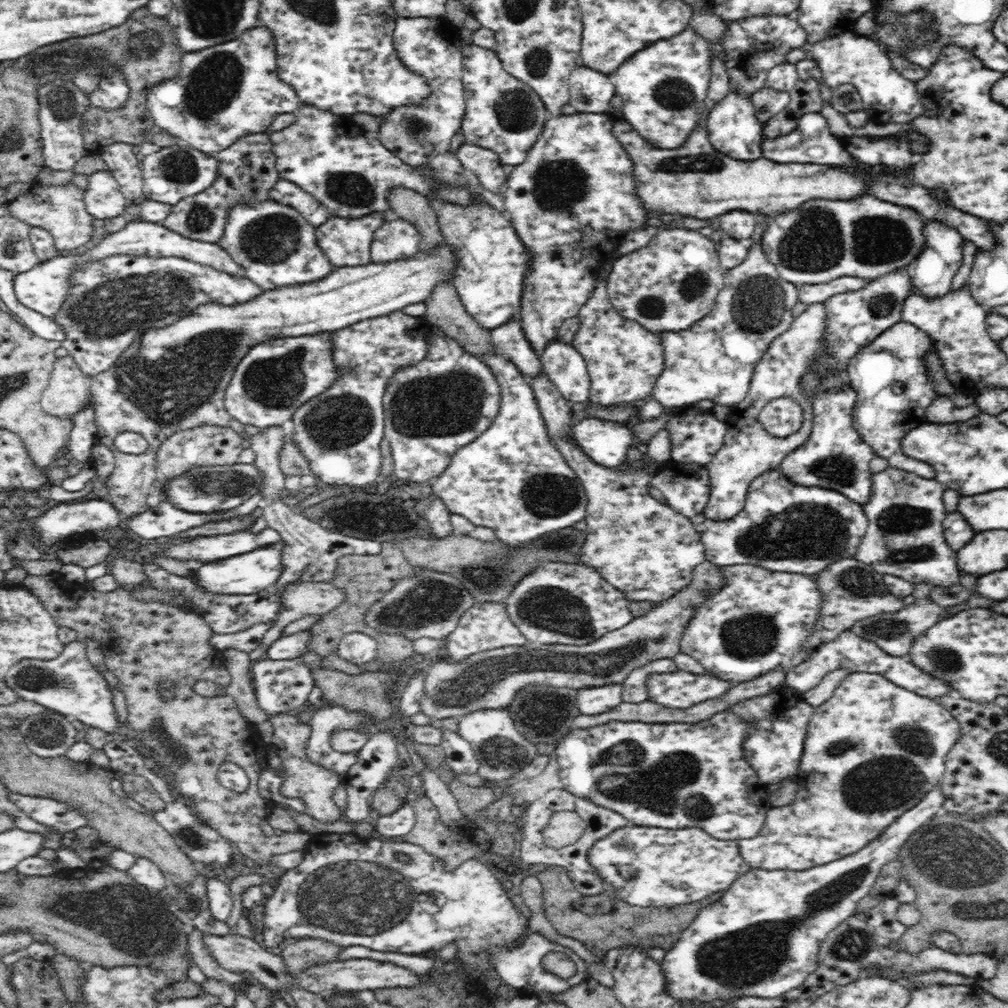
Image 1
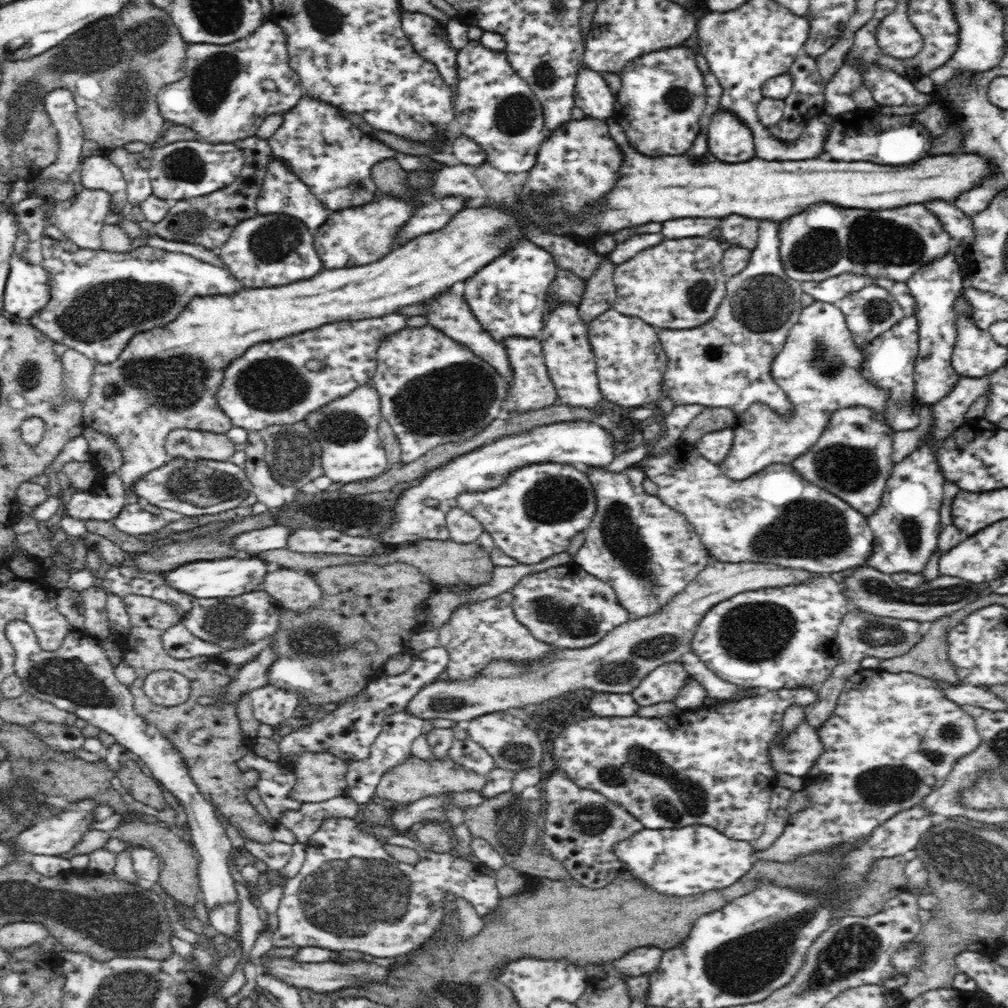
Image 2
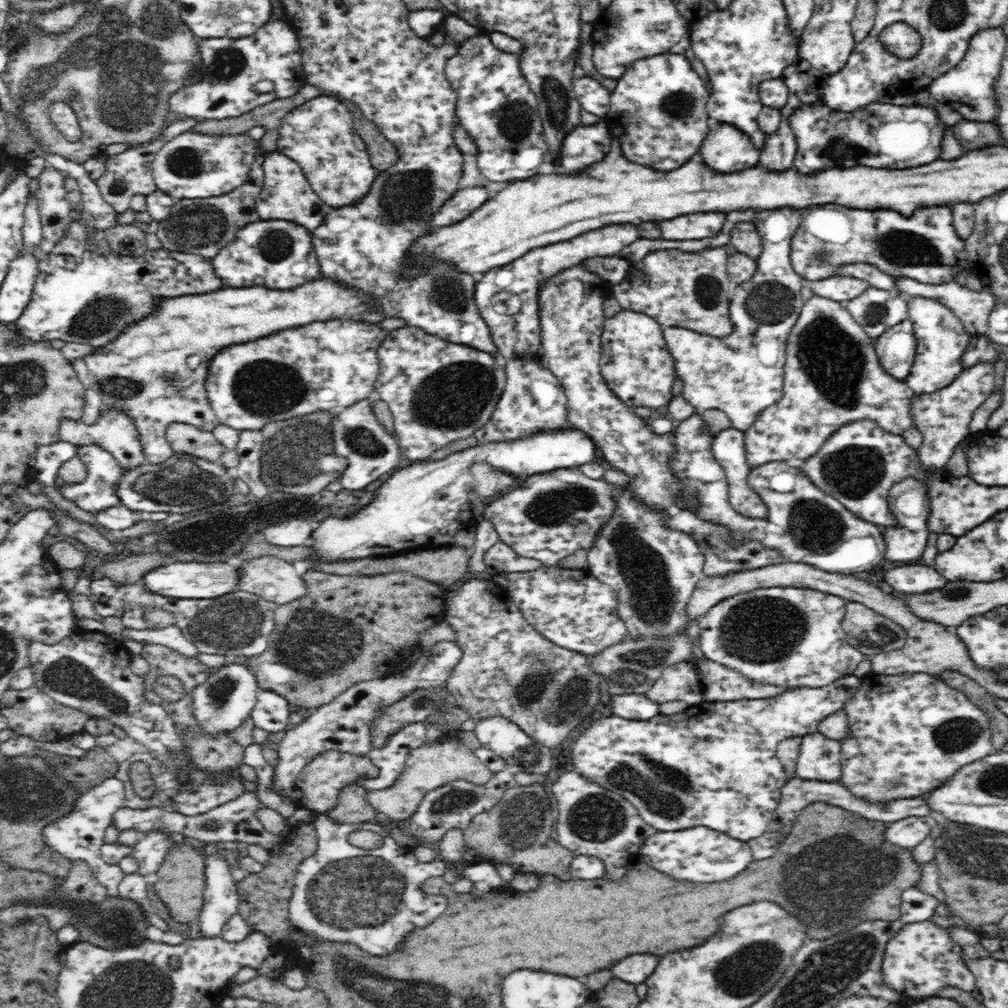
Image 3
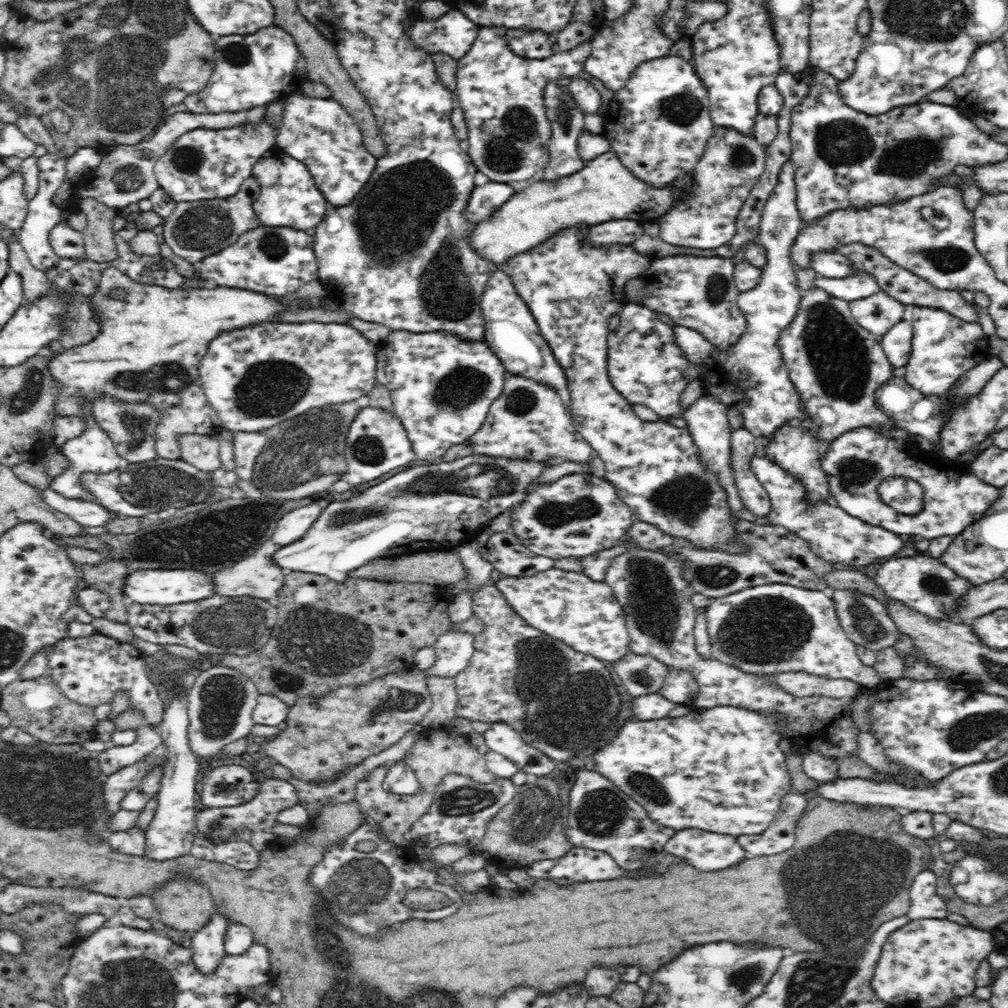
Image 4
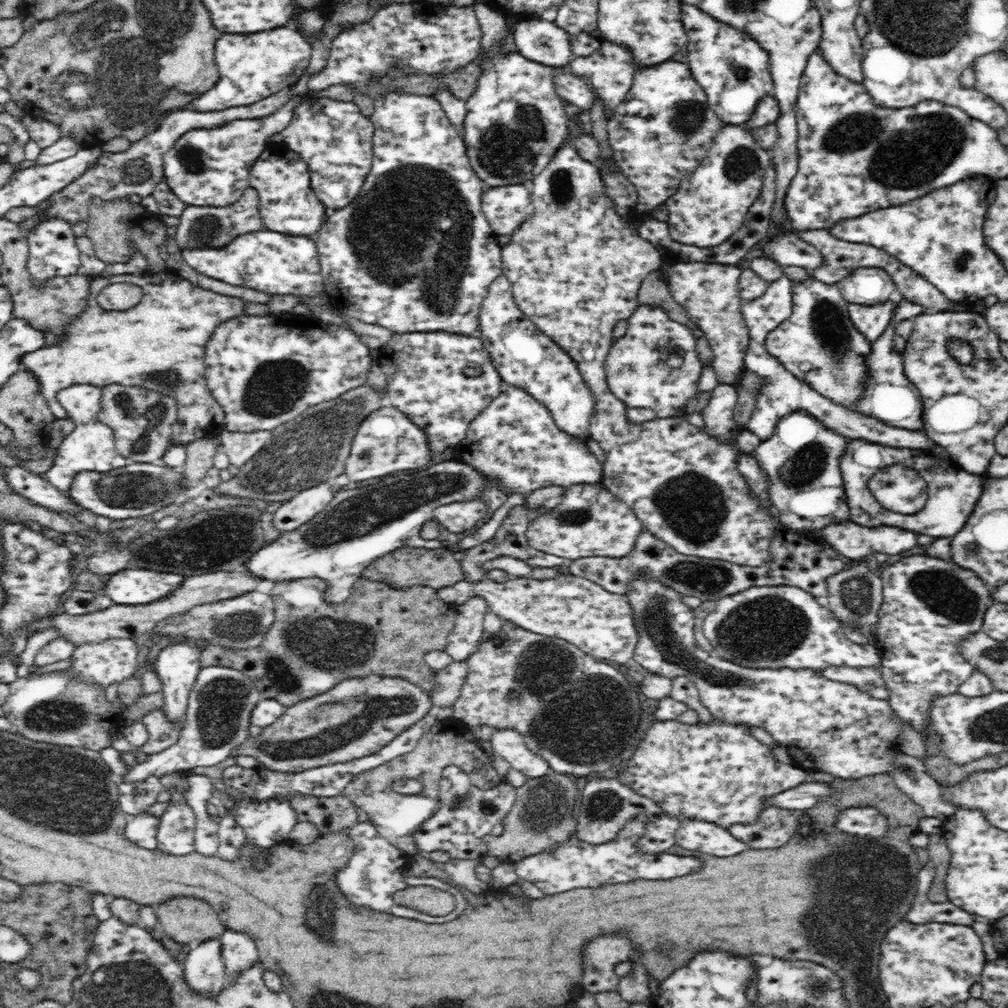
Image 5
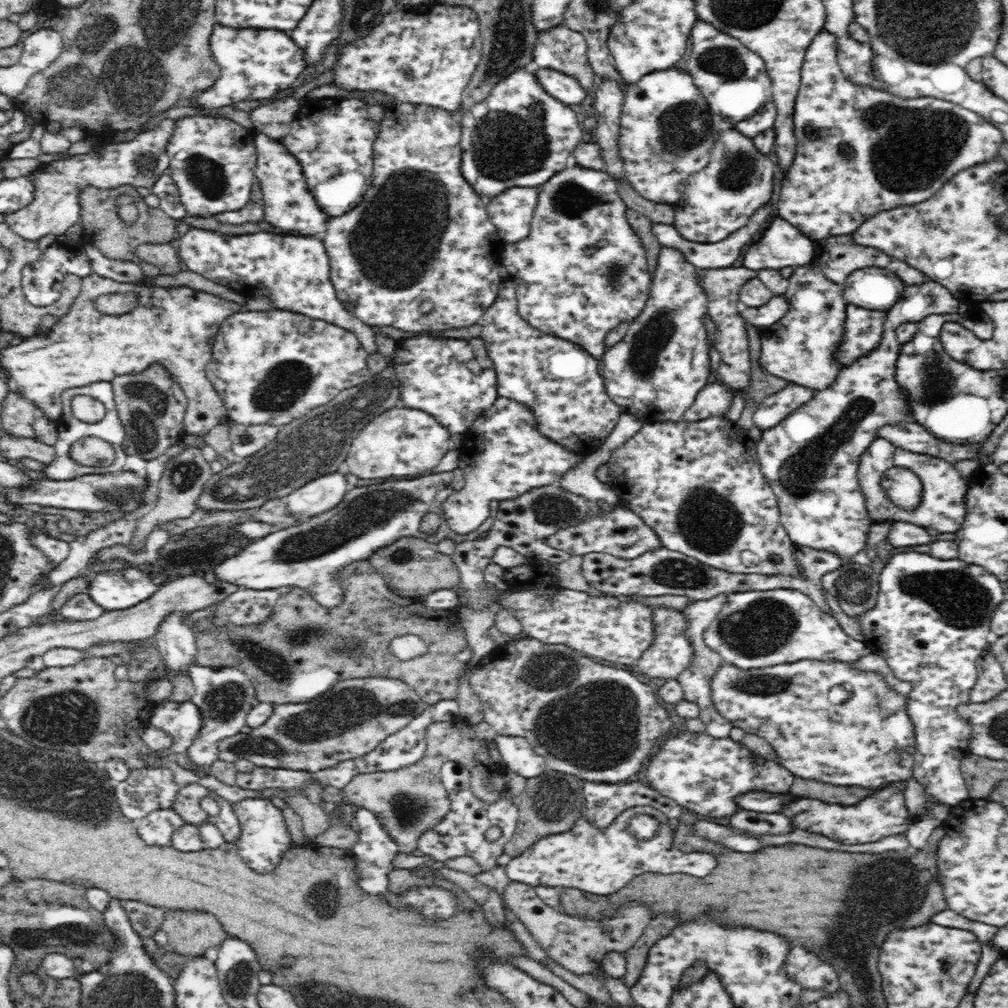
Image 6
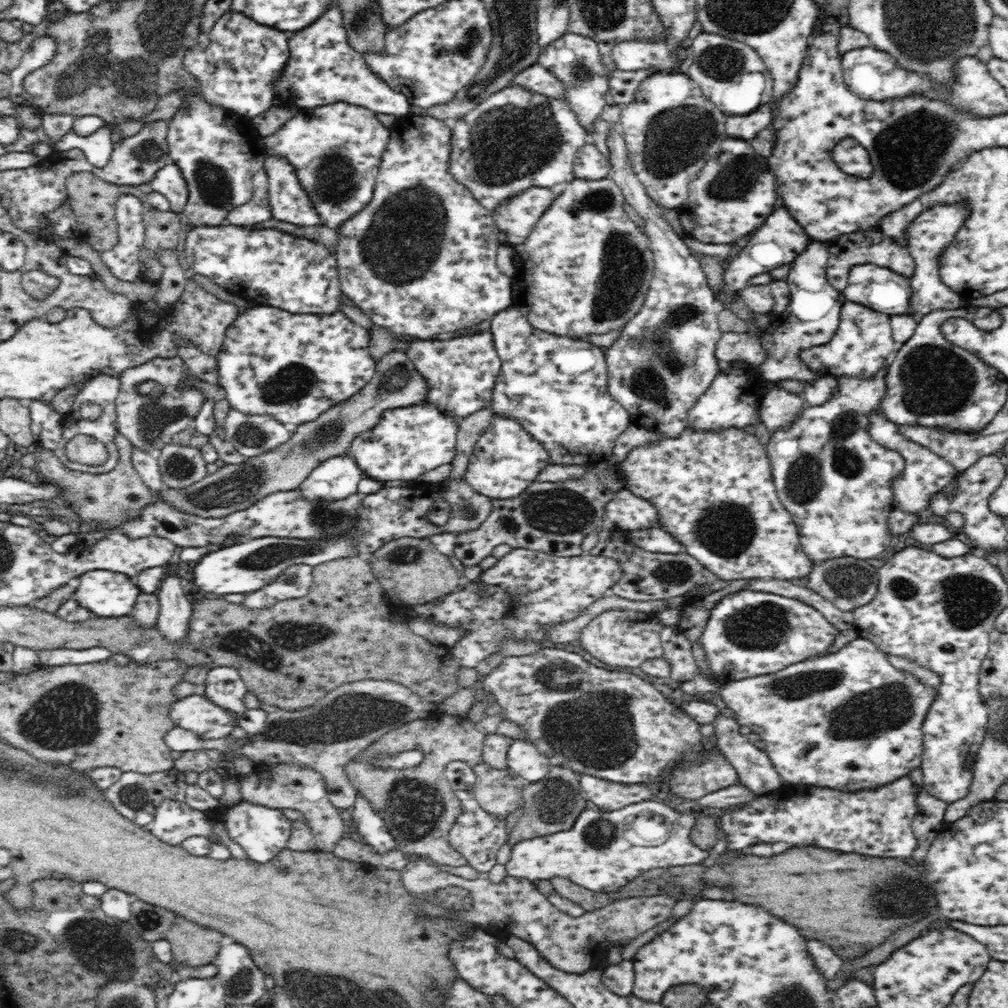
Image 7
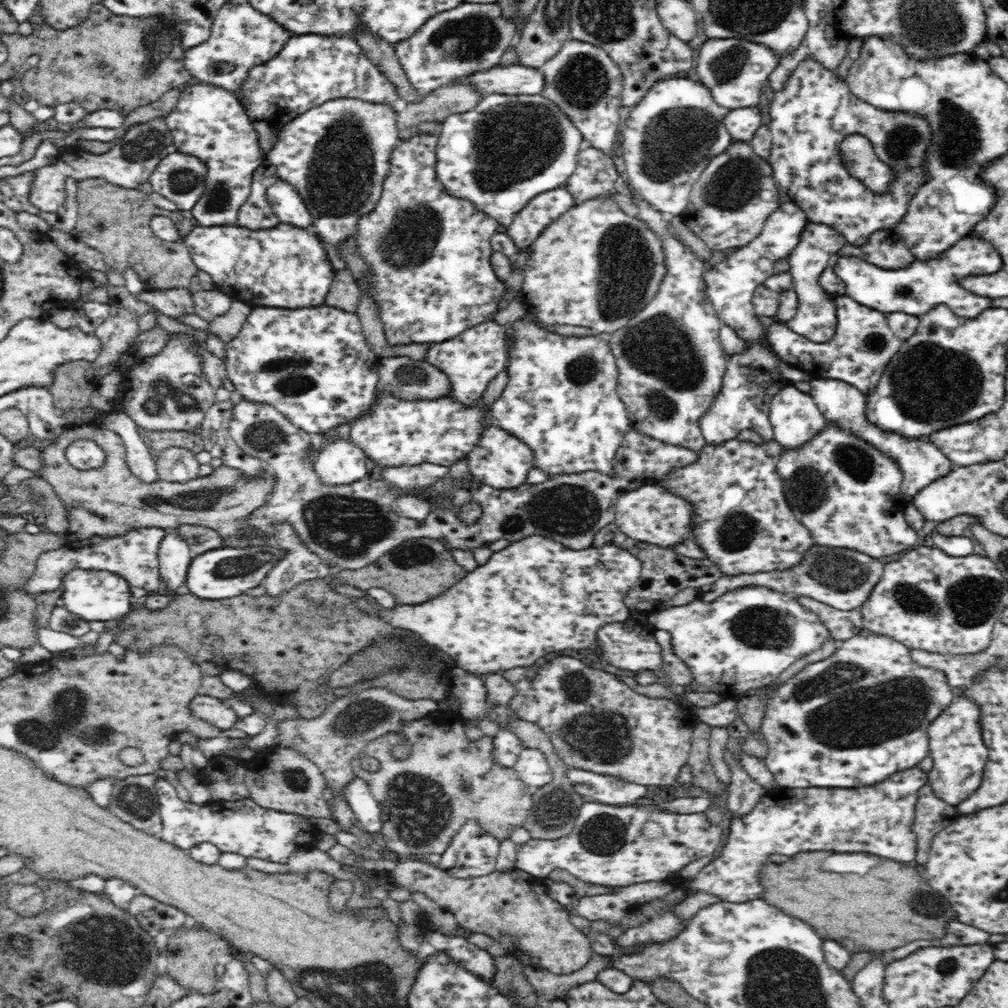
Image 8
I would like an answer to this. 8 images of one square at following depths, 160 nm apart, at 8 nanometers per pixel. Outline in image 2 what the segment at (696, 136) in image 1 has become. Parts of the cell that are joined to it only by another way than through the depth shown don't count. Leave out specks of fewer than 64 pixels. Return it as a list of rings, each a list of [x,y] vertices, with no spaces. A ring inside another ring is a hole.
[[[699,54],[698,69],[703,73],[706,86],[706,103],[704,114],[699,120],[700,136],[694,140],[692,148],[688,148],[682,156],[660,156],[648,158],[636,152],[626,138],[624,128],[613,117],[608,117],[612,138],[618,142],[624,164],[620,168],[622,178],[606,196],[604,206],[593,211],[584,211],[575,225],[564,223],[563,227],[549,229],[534,205],[534,199],[517,202],[519,214],[538,224],[545,230],[565,235],[573,239],[588,236],[596,230],[609,233],[640,226],[648,222],[664,222],[674,218],[722,218],[724,214],[740,214],[748,218],[782,221],[805,211],[818,203],[838,204],[838,207],[861,208],[870,210],[890,210],[908,204],[928,202],[928,200],[947,200],[951,202],[964,190],[980,184],[984,177],[992,172],[990,162],[976,153],[959,153],[944,156],[928,156],[908,166],[880,166],[868,162],[824,162],[824,160],[792,160],[792,162],[766,162],[760,158],[752,158],[740,164],[726,164],[714,158],[708,152],[707,132],[711,116],[721,109],[720,100],[723,89],[716,75],[710,71],[710,65],[704,55]]]

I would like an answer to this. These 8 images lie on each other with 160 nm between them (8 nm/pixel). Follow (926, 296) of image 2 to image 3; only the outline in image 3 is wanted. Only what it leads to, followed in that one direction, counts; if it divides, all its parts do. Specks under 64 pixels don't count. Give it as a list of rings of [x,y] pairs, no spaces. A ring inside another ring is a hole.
[[[910,296],[906,302],[917,340],[915,359],[906,383],[916,395],[929,395],[947,387],[963,371],[960,358],[966,346],[972,343],[971,334],[964,330],[962,321],[954,312],[942,305],[939,300],[925,296]]]

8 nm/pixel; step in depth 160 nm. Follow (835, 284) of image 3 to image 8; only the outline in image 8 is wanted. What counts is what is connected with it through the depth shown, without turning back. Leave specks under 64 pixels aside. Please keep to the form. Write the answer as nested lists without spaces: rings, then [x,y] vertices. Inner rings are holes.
[[[978,237],[961,238],[952,248],[943,252],[937,259],[920,261],[915,259],[909,267],[900,270],[882,270],[855,256],[843,256],[831,264],[836,281],[844,294],[856,303],[880,312],[902,312],[919,317],[929,312],[936,304],[948,306],[958,316],[976,318],[992,307],[992,299],[968,292],[958,285],[958,280],[968,274],[992,274],[1002,268],[998,251],[986,240]]]

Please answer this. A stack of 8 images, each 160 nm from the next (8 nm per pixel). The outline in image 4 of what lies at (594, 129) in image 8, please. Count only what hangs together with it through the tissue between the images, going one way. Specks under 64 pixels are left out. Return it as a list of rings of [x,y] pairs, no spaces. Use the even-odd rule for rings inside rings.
[[[507,30],[506,37],[512,52],[526,59],[543,60],[557,52],[549,36],[538,30]]]

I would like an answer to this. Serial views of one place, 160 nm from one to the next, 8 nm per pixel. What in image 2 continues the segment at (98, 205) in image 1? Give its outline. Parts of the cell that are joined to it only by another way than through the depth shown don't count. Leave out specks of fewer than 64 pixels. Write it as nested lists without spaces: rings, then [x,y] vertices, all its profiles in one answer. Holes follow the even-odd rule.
[[[108,154],[84,157],[81,162],[82,184],[88,189],[102,189],[110,195],[108,214],[122,214],[129,208],[124,172],[108,159]]]

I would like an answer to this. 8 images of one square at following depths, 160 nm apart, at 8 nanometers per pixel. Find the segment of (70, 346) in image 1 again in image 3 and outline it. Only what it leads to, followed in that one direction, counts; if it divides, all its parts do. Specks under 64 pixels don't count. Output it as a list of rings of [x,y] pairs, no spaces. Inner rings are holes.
[[[46,155],[44,159],[58,171],[76,179],[83,207],[78,210],[78,218],[68,222],[64,236],[54,248],[39,259],[32,298],[22,316],[15,320],[15,330],[23,340],[63,340],[102,348],[116,340],[126,326],[152,314],[158,308],[160,298],[226,288],[220,284],[210,259],[197,254],[174,252],[164,247],[148,249],[142,256],[122,256],[112,251],[104,230],[117,224],[117,212],[104,202],[97,183],[90,179],[83,164],[75,164],[58,155]]]

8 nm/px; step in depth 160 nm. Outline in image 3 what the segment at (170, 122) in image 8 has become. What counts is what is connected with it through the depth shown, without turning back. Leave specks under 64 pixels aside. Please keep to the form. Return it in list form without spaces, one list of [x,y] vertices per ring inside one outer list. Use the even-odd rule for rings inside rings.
[[[183,132],[164,144],[151,163],[156,188],[179,199],[207,199],[232,192],[242,186],[250,173],[254,158],[262,148],[249,133],[204,135]]]

